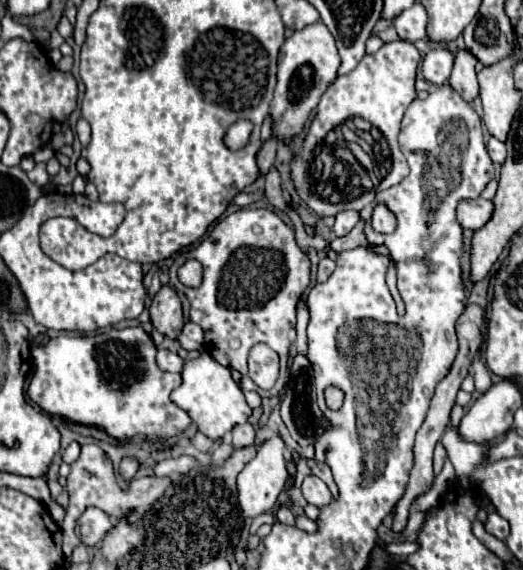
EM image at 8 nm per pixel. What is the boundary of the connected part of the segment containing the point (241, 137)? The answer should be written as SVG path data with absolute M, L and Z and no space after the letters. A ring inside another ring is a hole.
M239 121L239 123L231 125L231 129L227 131L227 137L225 137L225 143L231 149L241 149L249 139L251 129L253 129L253 125L249 121Z

